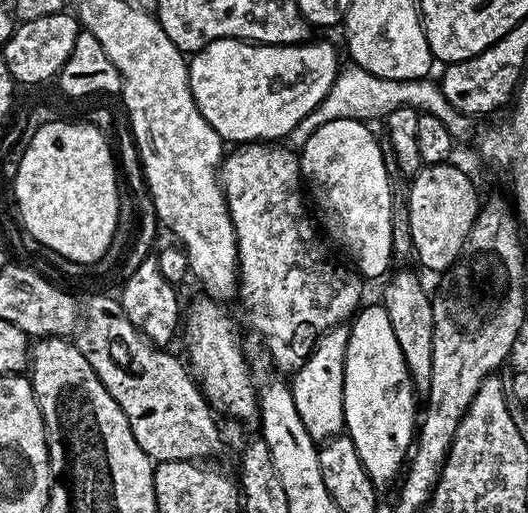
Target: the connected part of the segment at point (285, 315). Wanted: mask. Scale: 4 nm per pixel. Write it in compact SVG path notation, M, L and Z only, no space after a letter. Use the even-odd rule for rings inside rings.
M263 140L236 145L232 149L235 151L232 154L230 151L222 160L219 182L223 186L223 195L237 236L238 297L243 297L243 306L251 313L251 322L267 345L266 353L270 361L280 371L294 372L303 367L303 361L315 349L315 343L328 330L344 325L360 309L364 301L362 298L365 282L350 265L342 266L331 259L326 246L328 243L321 237L305 201L305 183L299 173L296 151L284 146L268 144Z

